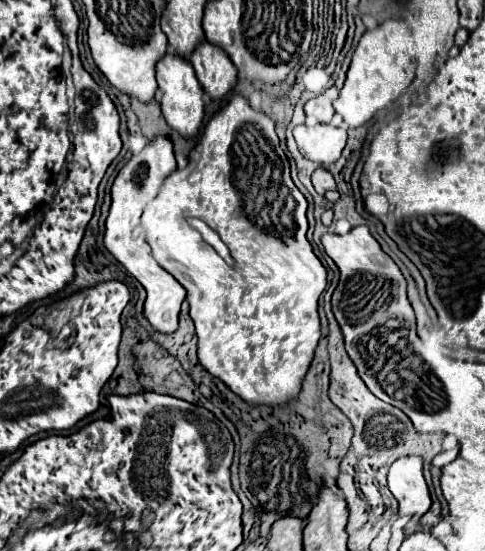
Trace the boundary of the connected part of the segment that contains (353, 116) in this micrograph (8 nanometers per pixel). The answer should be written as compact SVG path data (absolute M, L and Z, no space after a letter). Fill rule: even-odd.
M389 18L373 30L367 30L351 58L347 78L339 90L339 98L333 102L335 112L341 114L347 126L355 128L365 124L377 110L391 104L403 94L415 76L415 58L413 58L413 40L411 30L401 18Z

